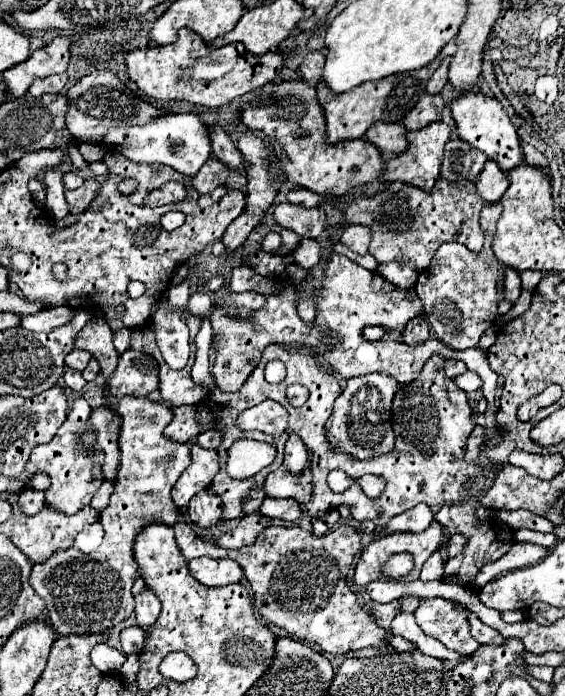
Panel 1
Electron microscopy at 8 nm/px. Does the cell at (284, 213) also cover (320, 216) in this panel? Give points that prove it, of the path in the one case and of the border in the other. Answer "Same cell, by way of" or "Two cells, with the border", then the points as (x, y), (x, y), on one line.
Same cell, by way of (302, 212)

